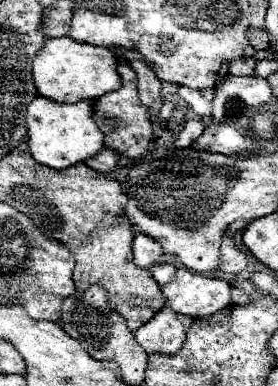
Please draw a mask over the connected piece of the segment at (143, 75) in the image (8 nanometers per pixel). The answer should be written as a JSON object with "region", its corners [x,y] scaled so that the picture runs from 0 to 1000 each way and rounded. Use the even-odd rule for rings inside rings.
{"region":[[[414,127],[428,142],[464,153],[471,174],[493,189],[493,231],[500,231],[500,256],[522,277],[543,282],[543,272],[579,251],[579,210],[572,199],[529,174],[514,148],[493,132],[457,132],[457,127]]]}

